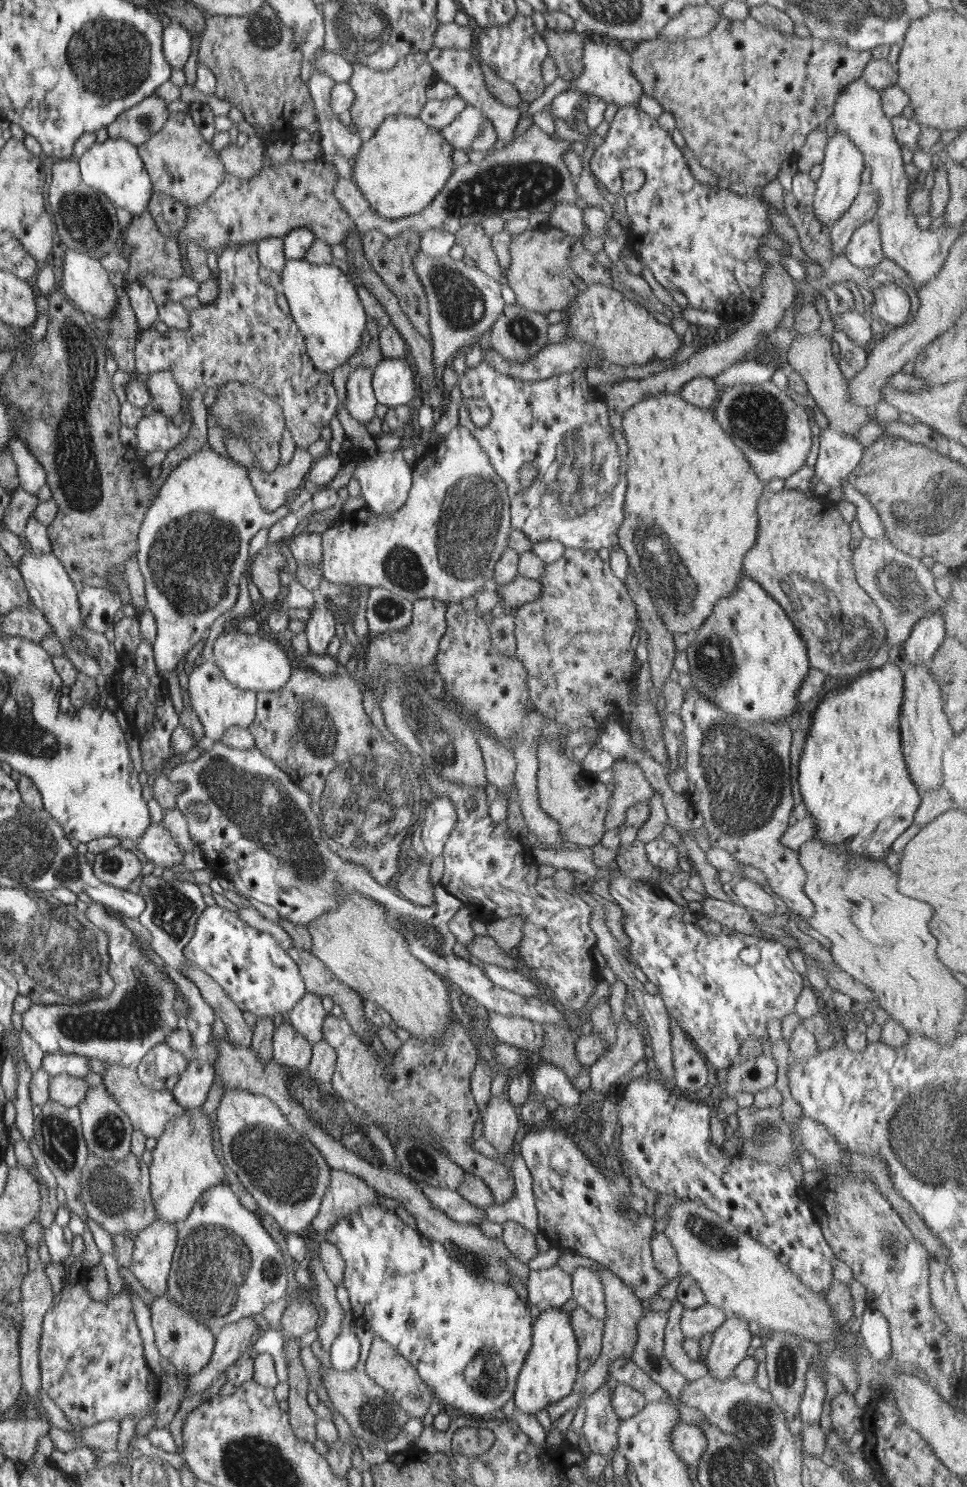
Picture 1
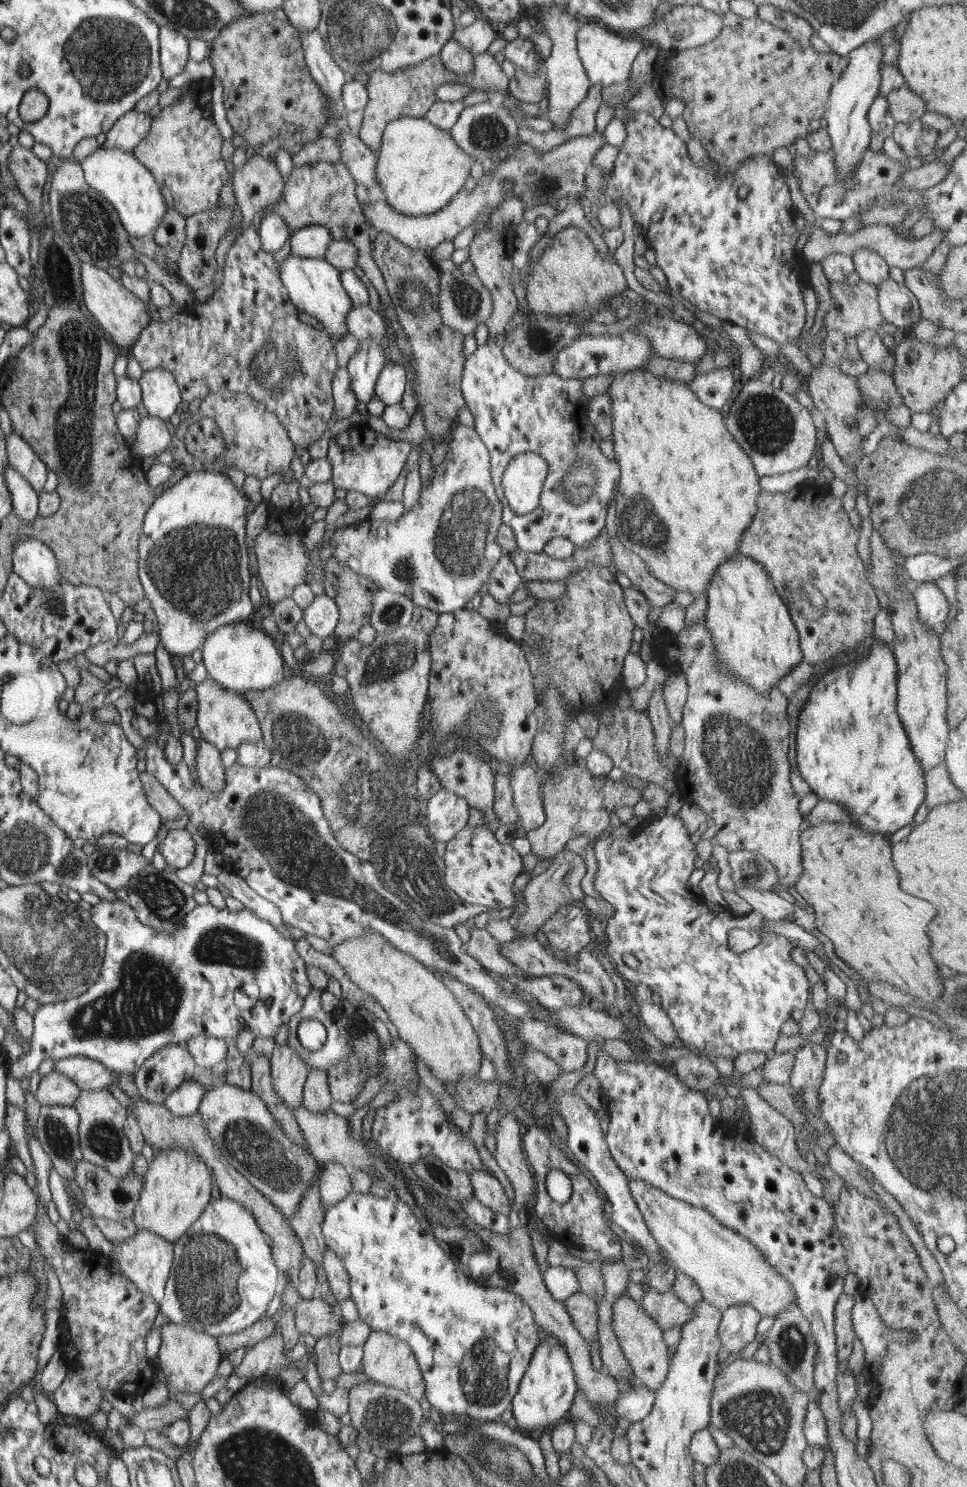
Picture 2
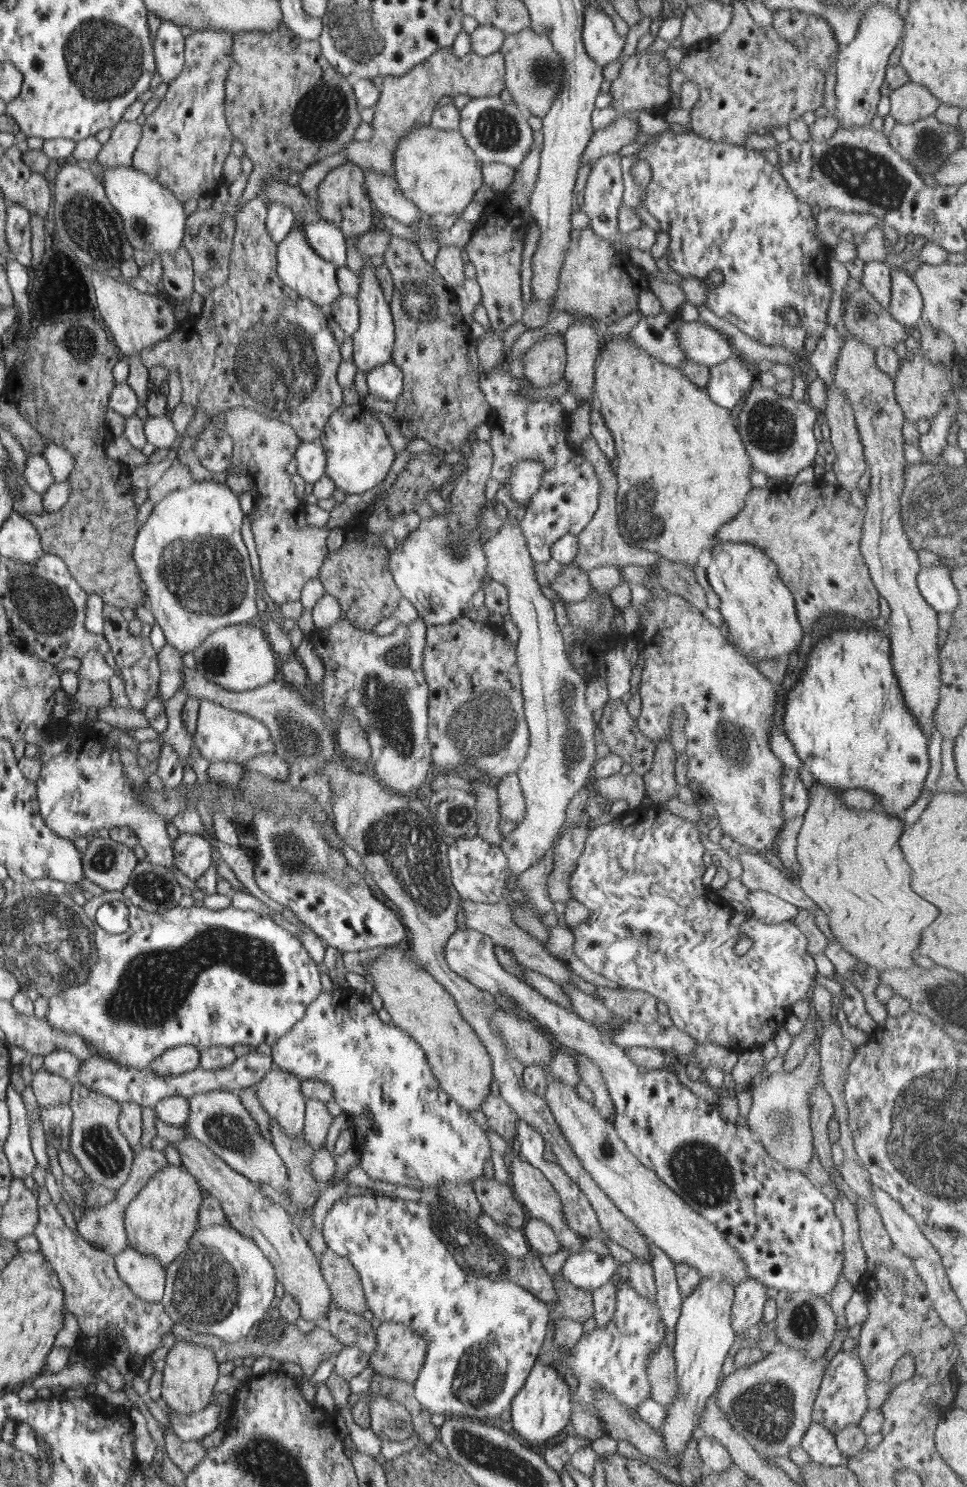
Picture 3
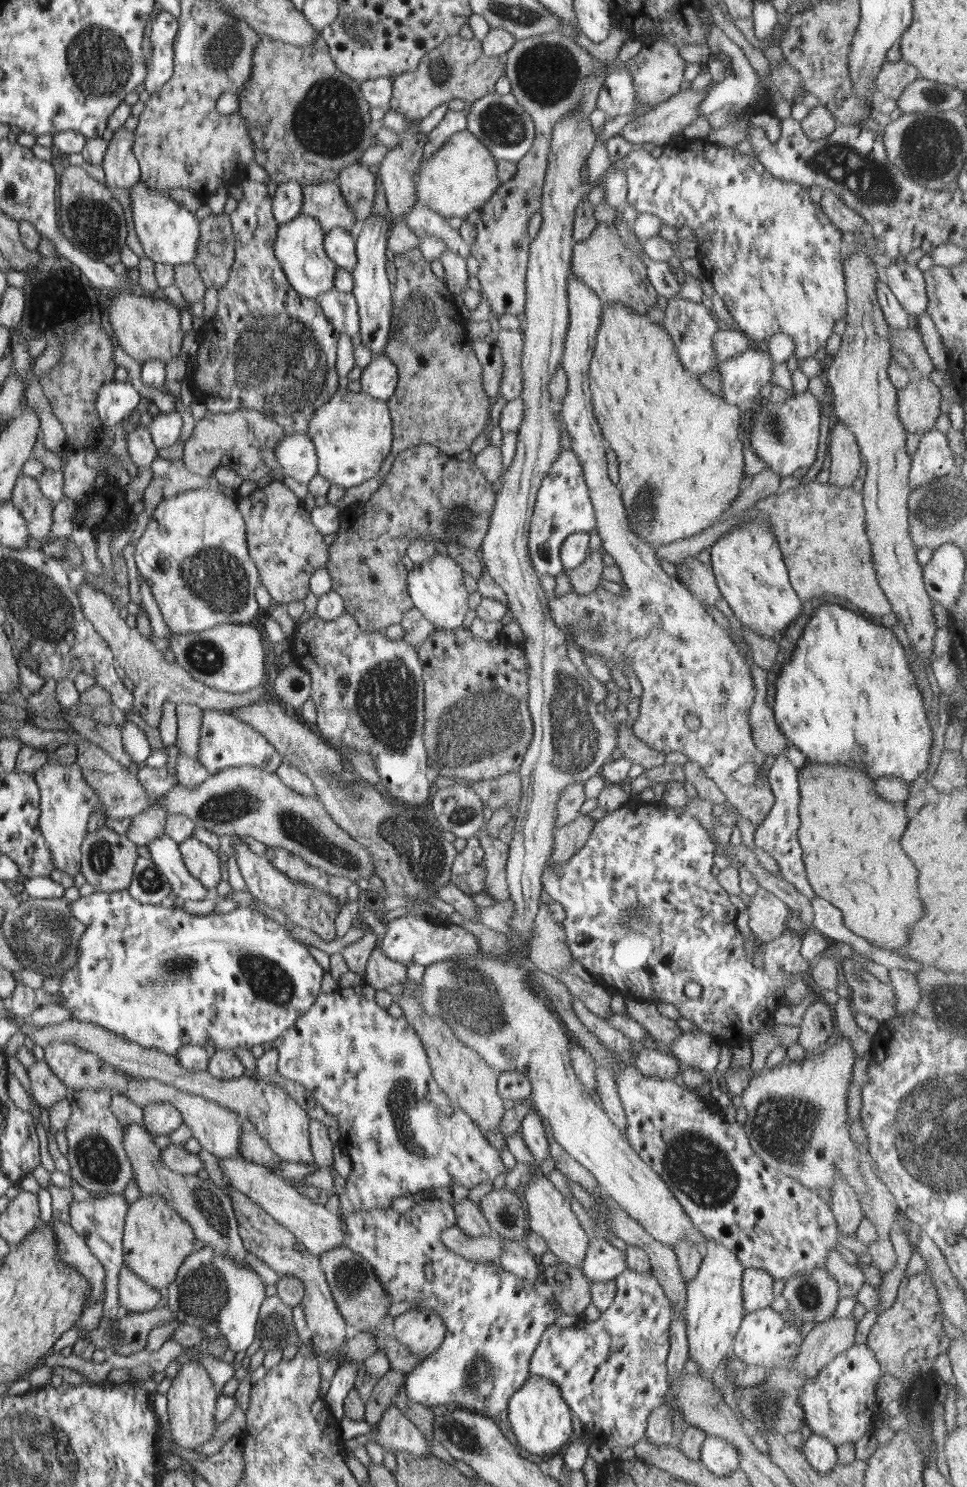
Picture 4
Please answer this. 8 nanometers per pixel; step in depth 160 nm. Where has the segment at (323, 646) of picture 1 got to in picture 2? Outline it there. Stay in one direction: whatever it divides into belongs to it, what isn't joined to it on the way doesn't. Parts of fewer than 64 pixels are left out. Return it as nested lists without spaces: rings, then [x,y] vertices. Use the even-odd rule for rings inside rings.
[[[323,593],[315,596],[312,604],[303,610],[303,619],[311,634],[325,639],[335,634],[339,622],[339,609],[335,600]]]

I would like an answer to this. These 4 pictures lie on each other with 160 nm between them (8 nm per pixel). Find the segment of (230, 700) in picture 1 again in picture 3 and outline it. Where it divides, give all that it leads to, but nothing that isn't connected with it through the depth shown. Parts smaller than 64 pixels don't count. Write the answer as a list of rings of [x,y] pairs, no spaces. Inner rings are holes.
[[[211,700],[199,703],[197,727],[193,734],[193,742],[198,746],[200,755],[210,763],[220,761],[233,762],[244,768],[244,765],[267,752],[275,752],[273,735],[269,728],[259,719],[230,709]]]

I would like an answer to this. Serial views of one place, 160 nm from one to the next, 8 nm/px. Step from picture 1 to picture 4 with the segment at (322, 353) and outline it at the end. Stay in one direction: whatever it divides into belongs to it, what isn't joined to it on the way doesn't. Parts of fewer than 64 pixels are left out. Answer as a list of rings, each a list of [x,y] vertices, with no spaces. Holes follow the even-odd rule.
[[[299,213],[296,218],[281,224],[273,246],[276,258],[280,261],[289,284],[303,297],[314,298],[328,292],[335,286],[337,264],[326,254],[325,233],[317,218]]]

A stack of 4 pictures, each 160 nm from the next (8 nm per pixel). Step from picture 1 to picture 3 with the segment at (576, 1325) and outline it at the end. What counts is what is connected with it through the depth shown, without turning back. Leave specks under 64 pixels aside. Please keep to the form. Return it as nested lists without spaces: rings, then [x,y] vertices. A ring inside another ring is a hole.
[[[560,1273],[553,1276],[553,1285],[557,1290],[558,1311],[582,1324],[593,1316],[593,1291],[575,1287]]]

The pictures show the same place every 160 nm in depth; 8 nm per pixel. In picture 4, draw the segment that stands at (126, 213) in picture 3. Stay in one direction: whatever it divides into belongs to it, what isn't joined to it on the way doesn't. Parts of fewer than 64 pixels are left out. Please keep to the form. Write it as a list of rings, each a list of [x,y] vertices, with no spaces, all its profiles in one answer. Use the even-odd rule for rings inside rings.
[[[143,181],[131,188],[132,214],[135,231],[140,244],[148,258],[162,264],[190,264],[197,257],[197,242],[199,239],[198,220],[196,216],[176,204],[174,199],[166,195],[166,190],[149,188]]]

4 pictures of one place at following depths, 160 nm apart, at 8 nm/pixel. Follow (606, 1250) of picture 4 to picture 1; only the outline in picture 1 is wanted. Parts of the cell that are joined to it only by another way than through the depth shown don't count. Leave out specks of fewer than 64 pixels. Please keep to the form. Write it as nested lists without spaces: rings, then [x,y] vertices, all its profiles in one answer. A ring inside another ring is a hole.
[[[558,1266],[530,1271],[526,1288],[526,1300],[540,1307],[561,1308],[573,1298],[571,1275]]]

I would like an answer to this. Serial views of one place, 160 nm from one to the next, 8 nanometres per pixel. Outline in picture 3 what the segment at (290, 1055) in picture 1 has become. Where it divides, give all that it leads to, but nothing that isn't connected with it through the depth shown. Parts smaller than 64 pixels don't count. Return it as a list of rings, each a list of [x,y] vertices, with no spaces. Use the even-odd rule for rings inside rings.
[[[274,1065],[256,1084],[256,1097],[262,1109],[273,1118],[288,1138],[303,1136],[305,1099],[302,1080]]]

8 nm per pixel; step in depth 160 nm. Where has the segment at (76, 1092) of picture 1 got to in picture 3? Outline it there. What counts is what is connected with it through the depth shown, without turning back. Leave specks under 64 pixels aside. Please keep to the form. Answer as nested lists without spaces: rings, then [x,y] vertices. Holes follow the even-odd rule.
[[[41,1068],[33,1074],[31,1088],[41,1109],[68,1104],[73,1096],[73,1081]]]

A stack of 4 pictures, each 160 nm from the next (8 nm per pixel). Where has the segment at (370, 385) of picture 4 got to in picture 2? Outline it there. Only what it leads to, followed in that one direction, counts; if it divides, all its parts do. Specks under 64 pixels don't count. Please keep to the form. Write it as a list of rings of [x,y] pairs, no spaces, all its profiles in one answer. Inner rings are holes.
[[[387,359],[384,368],[378,375],[375,384],[375,395],[385,404],[398,404],[402,400],[402,394],[406,392],[408,372],[400,364]]]

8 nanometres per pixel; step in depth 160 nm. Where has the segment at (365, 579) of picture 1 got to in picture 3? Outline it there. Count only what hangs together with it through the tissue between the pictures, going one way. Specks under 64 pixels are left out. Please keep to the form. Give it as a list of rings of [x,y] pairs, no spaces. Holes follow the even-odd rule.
[[[473,437],[465,450],[464,460],[460,464],[462,466],[460,475],[454,480],[451,490],[447,490],[445,494],[445,499],[448,501],[445,514],[436,516],[433,512],[431,519],[422,520],[415,532],[409,533],[402,544],[397,544],[395,551],[388,551],[388,566],[394,582],[402,596],[413,603],[418,617],[427,626],[450,625],[460,619],[461,611],[466,609],[472,595],[489,578],[486,555],[482,550],[484,543],[480,541],[478,522],[489,503],[486,498],[486,482],[492,477],[494,455],[489,443]]]

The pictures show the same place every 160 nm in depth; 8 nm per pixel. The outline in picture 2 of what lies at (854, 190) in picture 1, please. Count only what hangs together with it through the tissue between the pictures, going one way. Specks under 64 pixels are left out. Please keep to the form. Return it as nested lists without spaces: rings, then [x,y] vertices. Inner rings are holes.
[[[874,40],[862,44],[860,48],[847,54],[848,66],[842,72],[842,78],[832,85],[829,104],[824,112],[827,132],[832,142],[831,150],[835,153],[835,163],[839,179],[845,183],[853,179],[855,168],[871,143],[872,128],[868,120],[868,111],[874,99],[879,96],[880,68],[882,64],[882,44]]]

